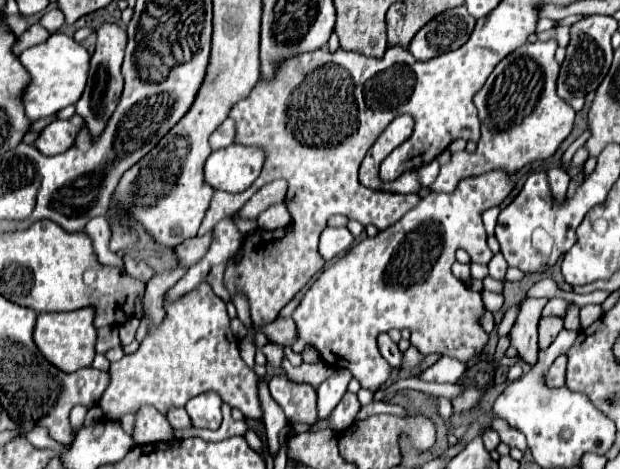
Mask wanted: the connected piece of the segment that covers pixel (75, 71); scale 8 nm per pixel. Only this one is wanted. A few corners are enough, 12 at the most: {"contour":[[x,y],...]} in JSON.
{"contour":[[64,33],[26,49],[26,117],[74,105],[88,51]]}

